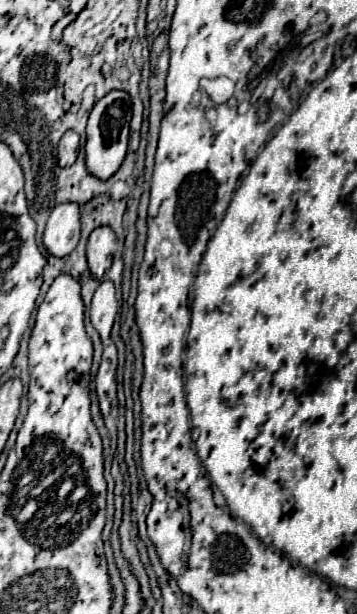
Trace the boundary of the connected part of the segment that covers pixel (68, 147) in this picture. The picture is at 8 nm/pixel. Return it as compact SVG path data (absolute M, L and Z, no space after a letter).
M67 131L61 141L59 141L59 165L61 167L71 167L77 159L77 149L79 149L79 135L75 131Z

